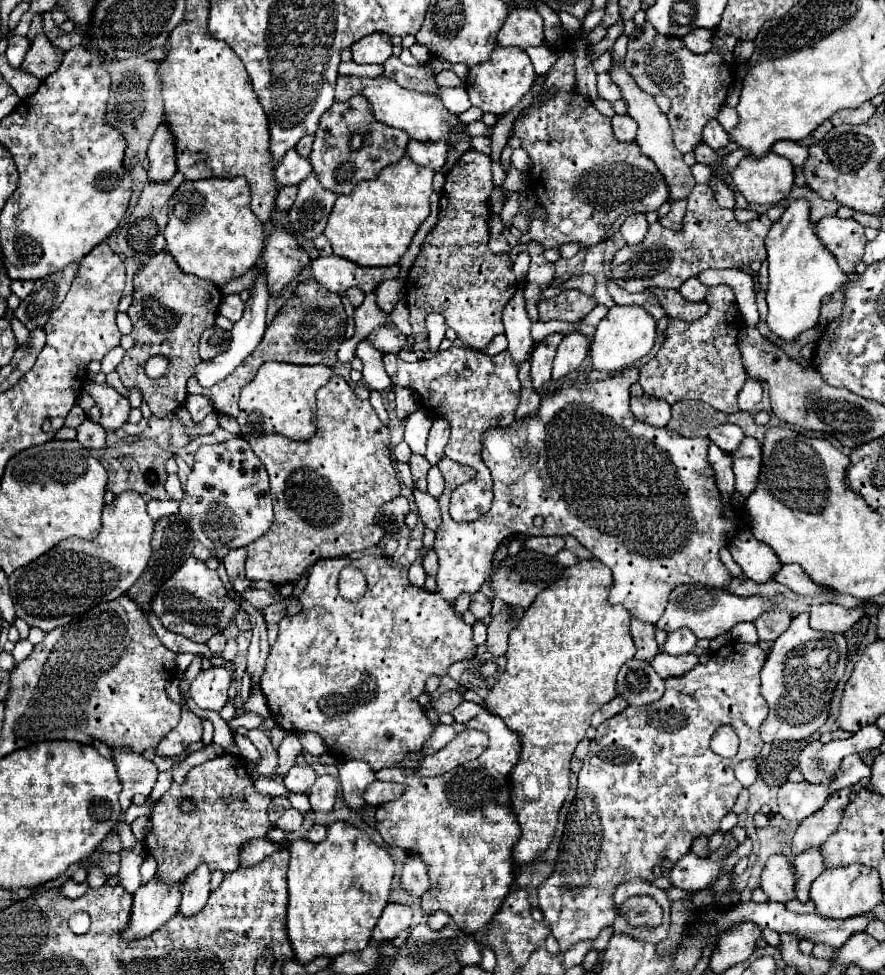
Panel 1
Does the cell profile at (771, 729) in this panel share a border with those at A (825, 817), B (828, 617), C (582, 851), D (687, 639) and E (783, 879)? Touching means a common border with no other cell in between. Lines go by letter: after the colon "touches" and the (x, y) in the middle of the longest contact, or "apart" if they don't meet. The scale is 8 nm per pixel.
A: apart
B: touches (820, 630)
C: touches (763, 698)
D: apart
E: apart

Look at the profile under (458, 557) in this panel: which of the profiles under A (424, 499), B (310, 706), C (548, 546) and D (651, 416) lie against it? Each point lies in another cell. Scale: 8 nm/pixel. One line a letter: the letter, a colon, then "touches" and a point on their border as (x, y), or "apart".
A: touches (440, 515)
B: touches (443, 599)
C: touches (547, 535)
D: touches (640, 420)

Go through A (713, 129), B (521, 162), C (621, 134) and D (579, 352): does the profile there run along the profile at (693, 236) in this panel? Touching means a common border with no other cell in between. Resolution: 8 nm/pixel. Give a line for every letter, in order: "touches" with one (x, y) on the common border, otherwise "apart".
A: apart
B: apart
C: apart
D: apart

